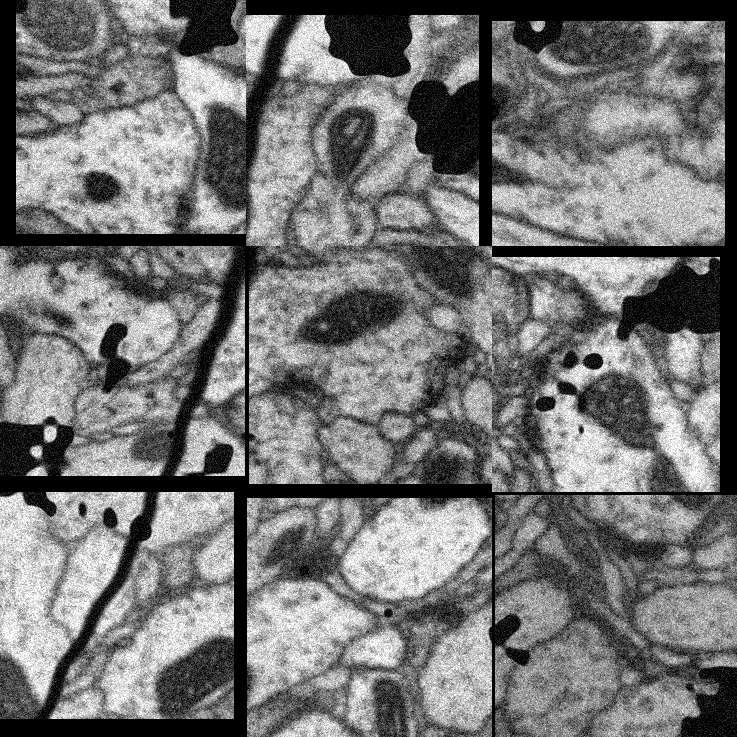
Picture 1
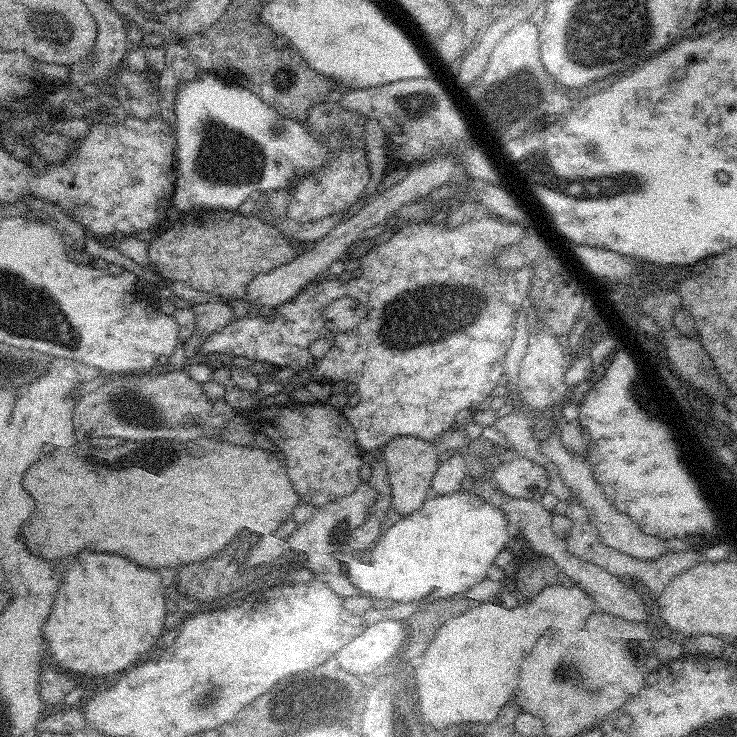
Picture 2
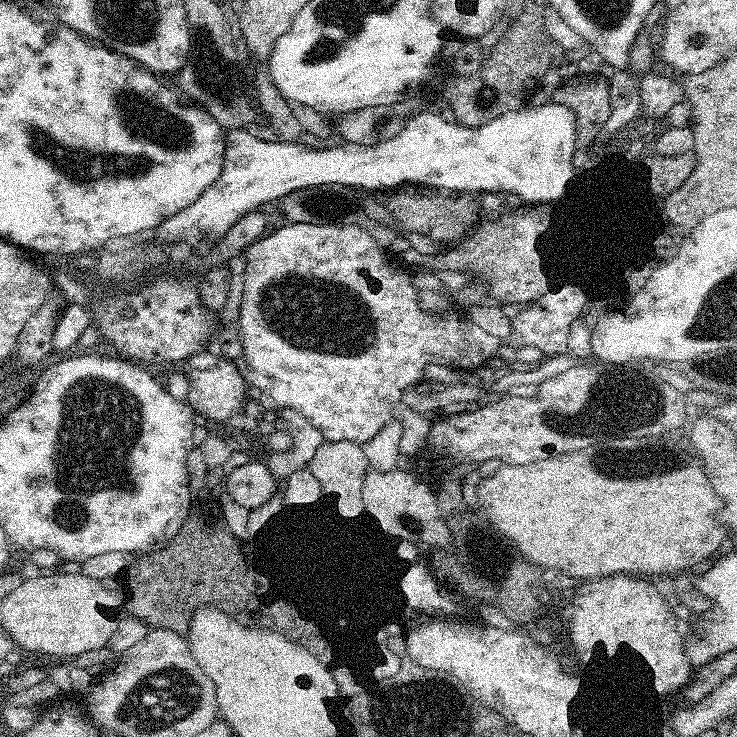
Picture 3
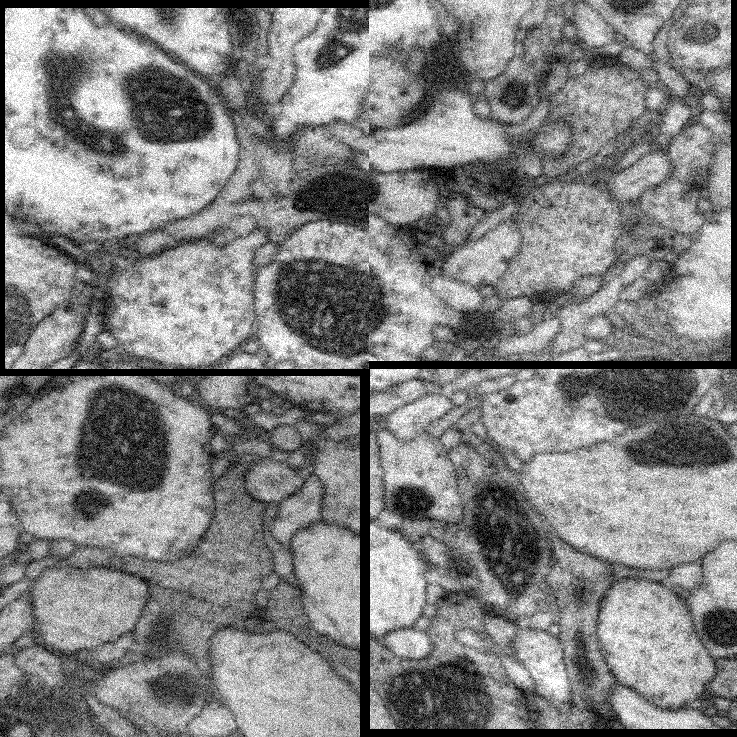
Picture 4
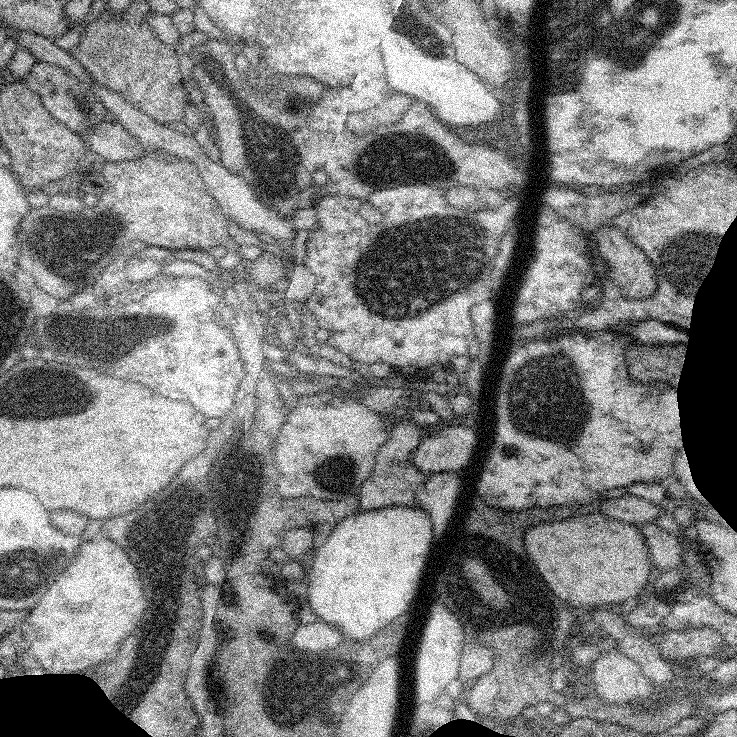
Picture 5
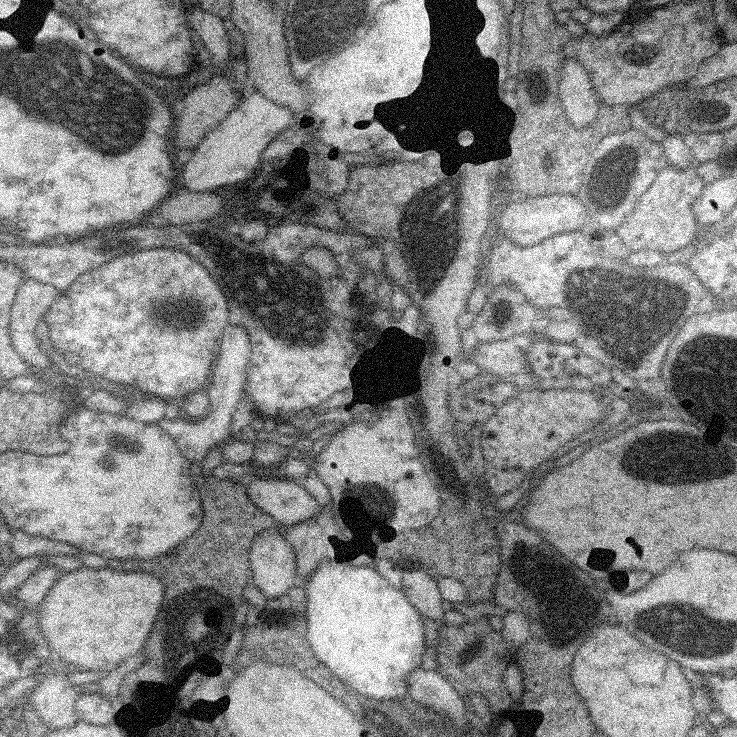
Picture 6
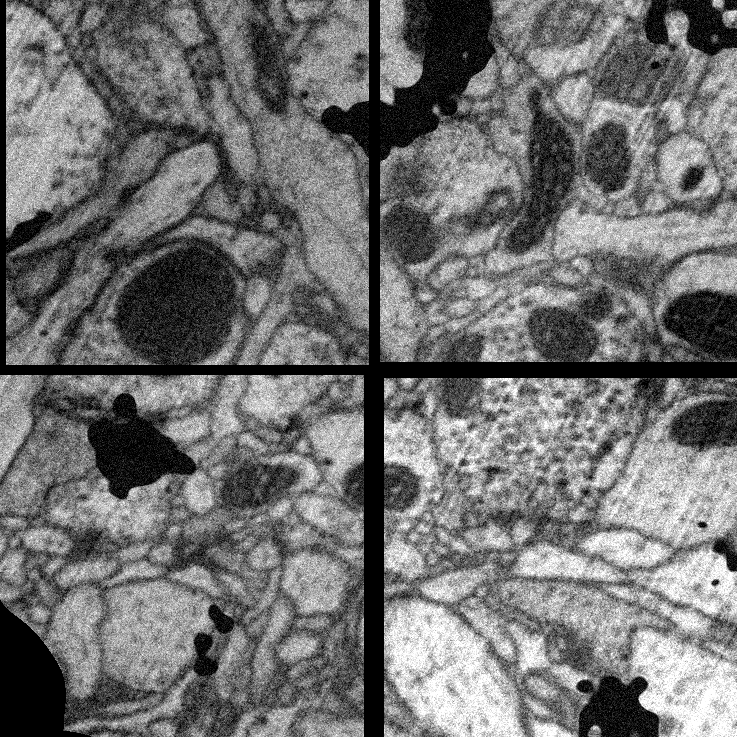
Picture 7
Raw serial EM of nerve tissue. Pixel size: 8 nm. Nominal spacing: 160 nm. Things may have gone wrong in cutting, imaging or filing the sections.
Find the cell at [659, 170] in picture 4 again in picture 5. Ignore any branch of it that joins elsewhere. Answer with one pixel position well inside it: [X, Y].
[110, 141]

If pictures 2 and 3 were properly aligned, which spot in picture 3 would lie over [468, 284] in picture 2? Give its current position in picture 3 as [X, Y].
[303, 295]

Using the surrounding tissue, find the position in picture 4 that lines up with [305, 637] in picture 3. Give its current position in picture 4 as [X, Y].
[316, 632]

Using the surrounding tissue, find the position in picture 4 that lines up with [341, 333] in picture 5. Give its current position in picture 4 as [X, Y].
[384, 352]

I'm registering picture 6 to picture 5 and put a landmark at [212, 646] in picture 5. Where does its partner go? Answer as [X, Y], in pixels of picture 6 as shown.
[504, 679]

